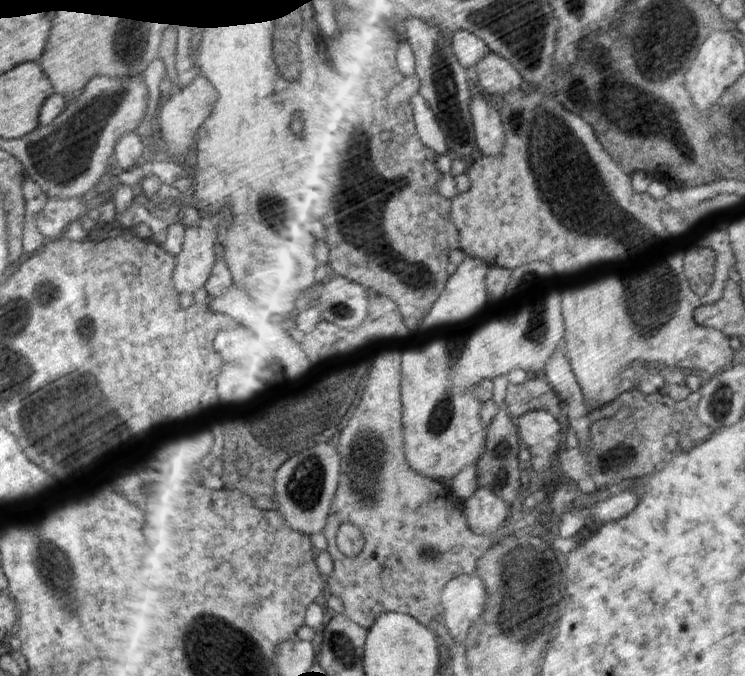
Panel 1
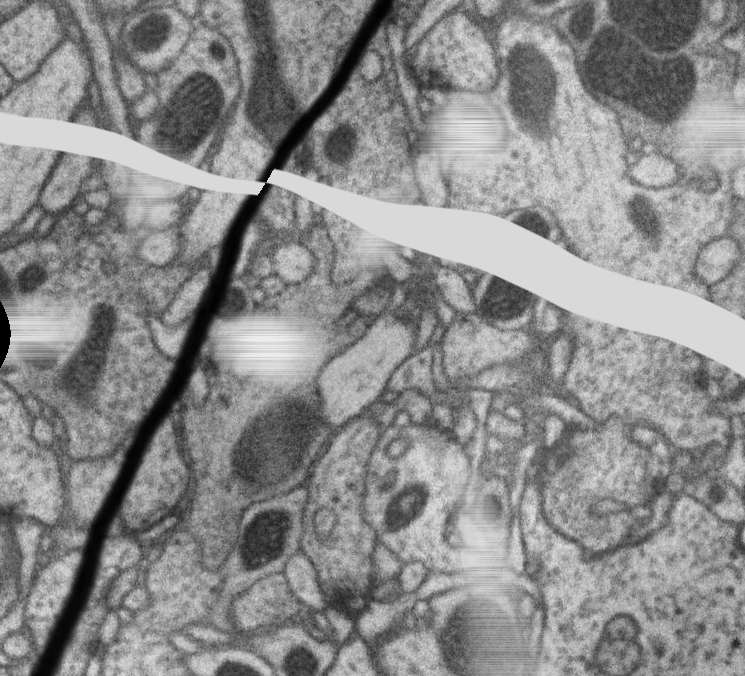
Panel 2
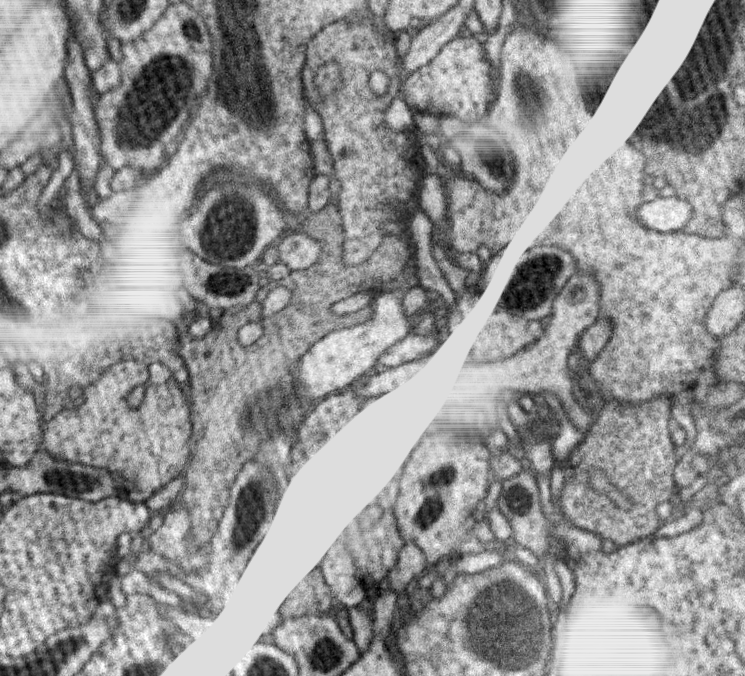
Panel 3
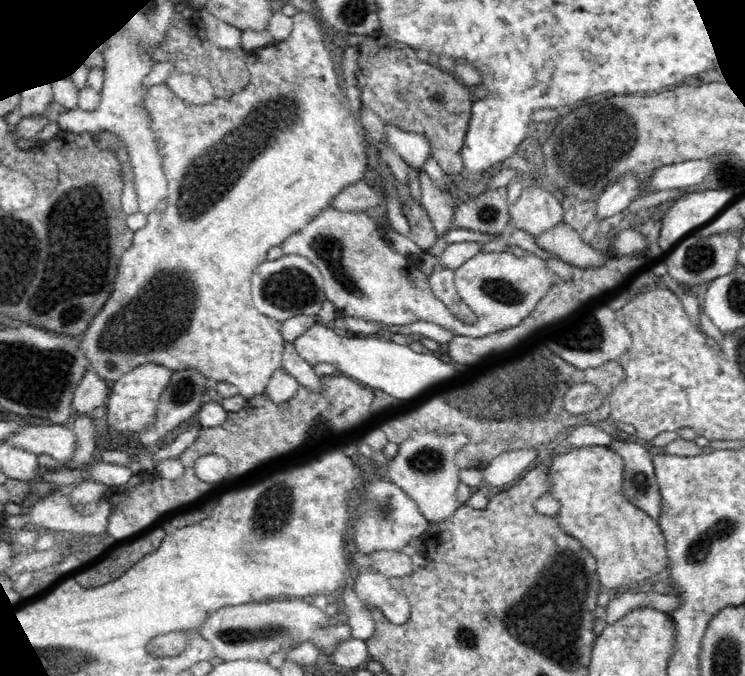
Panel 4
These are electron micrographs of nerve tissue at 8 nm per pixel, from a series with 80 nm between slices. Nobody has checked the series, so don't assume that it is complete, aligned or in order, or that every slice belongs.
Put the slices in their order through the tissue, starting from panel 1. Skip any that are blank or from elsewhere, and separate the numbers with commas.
1, 4, 2, 3

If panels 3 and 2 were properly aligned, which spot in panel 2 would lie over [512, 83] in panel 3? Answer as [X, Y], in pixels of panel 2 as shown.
[512, 58]

